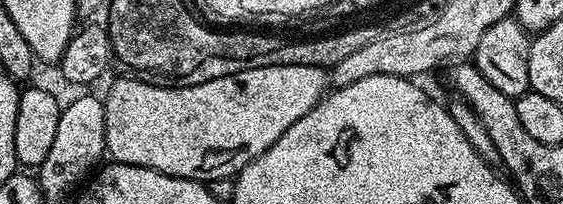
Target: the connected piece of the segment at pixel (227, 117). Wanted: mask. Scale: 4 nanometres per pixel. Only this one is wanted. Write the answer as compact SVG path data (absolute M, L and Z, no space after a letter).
M262 65L261 67L253 67L246 69L240 73L233 75L225 75L221 79L213 79L205 83L197 83L189 87L177 87L173 83L152 83L147 79L140 79L135 75L127 75L131 77L123 77L120 81L115 81L107 89L107 97L102 98L104 107L104 143L106 145L106 156L112 162L120 161L126 165L136 165L137 167L149 167L153 171L161 171L165 175L173 175L174 177L188 177L190 181L203 181L205 175L202 173L203 164L207 161L207 156L215 157L218 153L231 153L224 163L223 169L230 175L238 174L239 170L244 169L249 162L257 159L269 147L273 147L273 143L277 143L277 139L281 139L281 135L285 135L285 131L289 131L289 127L293 127L293 123L297 123L297 119L301 119L305 115L309 115L309 111L315 104L323 100L329 89L329 73L321 65Z

